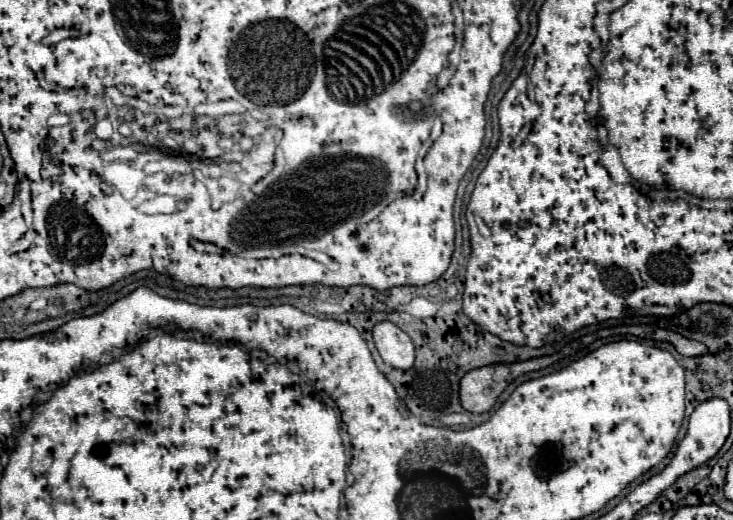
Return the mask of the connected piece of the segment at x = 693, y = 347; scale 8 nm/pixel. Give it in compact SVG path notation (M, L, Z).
M676 332L666 334L664 340L670 342L678 350L678 354L682 354L682 356L702 356L702 354L708 352L708 348L704 344L700 344L696 340L688 340L688 338L684 338L684 336L676 334Z

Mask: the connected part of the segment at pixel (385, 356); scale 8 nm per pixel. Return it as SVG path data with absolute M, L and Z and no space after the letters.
M380 322L374 326L374 342L382 360L392 368L412 368L414 366L414 344L406 332L402 332L392 322Z

